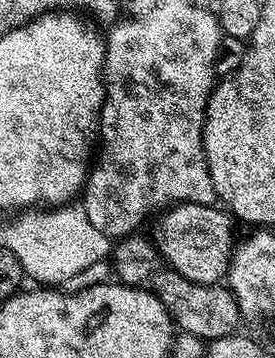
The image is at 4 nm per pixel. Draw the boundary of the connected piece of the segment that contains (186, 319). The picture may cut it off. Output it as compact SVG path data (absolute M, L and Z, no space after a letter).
M160 268L153 274L151 289L153 295L163 304L163 308L173 320L176 329L183 333L190 333L204 340L222 338L228 334L238 333L243 307L237 302L233 291L225 284L195 284L179 272L168 268Z

